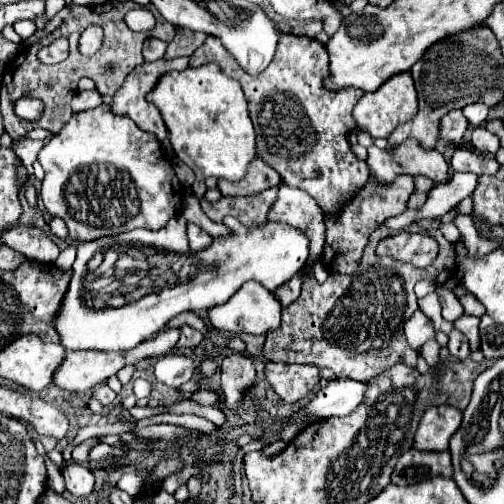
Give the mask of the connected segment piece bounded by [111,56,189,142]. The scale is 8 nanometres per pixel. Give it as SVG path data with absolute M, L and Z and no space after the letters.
M183 56L183 58L175 58L175 60L165 60L165 58L161 58L161 60L155 60L155 62L143 62L143 64L139 64L139 66L127 76L125 84L117 90L117 94L113 96L113 104L111 104L113 112L115 112L115 114L127 114L141 130L153 132L153 134L157 136L157 140L163 142L163 140L167 138L167 128L165 128L165 124L163 124L161 112L159 112L153 104L149 104L149 102L145 100L145 96L155 88L157 80L159 80L163 74L167 74L167 72L171 72L171 70L185 70L187 66L189 66L189 58L185 58L185 56Z

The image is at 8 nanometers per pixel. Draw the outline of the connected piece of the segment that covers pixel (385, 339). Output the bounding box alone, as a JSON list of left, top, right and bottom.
[261,226,455,382]

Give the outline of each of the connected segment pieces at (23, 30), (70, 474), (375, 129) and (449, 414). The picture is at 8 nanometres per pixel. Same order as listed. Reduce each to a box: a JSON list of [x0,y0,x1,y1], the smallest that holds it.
[[13,20,37,40],[63,462,95,498],[353,72,419,138],[415,404,461,452]]

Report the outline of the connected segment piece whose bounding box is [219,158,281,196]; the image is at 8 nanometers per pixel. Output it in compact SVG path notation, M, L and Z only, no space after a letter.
M255 158L249 164L247 176L241 182L229 182L229 180L219 180L219 190L223 196L255 196L261 194L263 190L281 184L281 176L277 170L267 166L261 158Z

